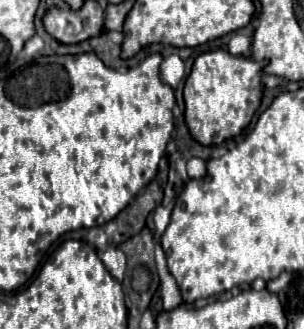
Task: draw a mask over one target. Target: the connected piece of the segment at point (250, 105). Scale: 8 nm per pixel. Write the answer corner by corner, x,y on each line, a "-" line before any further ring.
221,48
197,56
183,88
185,122
197,142
221,144
249,126
263,98
263,66
265,62
233,56

